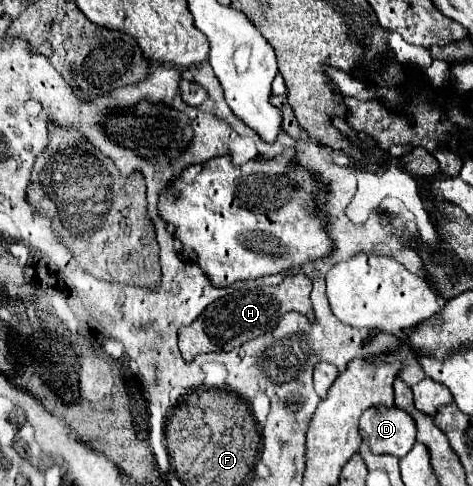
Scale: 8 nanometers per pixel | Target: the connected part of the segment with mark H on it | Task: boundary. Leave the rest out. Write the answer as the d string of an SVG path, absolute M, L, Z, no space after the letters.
M297 273L283 279L277 287L261 287L261 289L247 289L247 291L233 291L227 297L217 299L211 303L197 321L193 321L189 327L183 327L179 331L179 351L185 361L193 361L197 355L203 353L225 353L231 351L255 337L261 337L269 333L269 325L275 327L279 319L285 315L285 311L299 311L305 313L309 319L311 315L311 281L307 275Z

